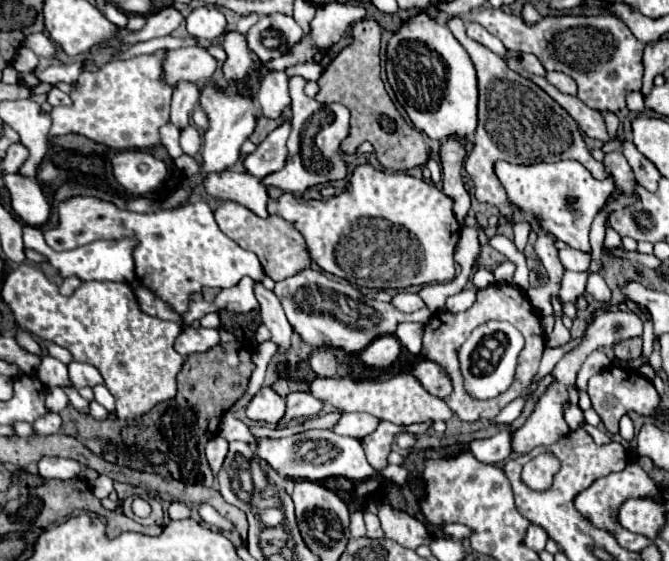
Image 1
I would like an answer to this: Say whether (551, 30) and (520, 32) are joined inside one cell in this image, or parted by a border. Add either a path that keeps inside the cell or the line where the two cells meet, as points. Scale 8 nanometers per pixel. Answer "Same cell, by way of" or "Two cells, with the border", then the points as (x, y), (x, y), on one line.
Same cell, by way of (535, 32)

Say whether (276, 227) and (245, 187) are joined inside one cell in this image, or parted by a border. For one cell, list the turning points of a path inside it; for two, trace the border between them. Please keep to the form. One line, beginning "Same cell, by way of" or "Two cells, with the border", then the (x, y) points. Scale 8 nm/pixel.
Two cells, with the border (222, 201), (236, 201), (250, 209), (256, 216), (262, 218), (267, 218), (268, 214)

